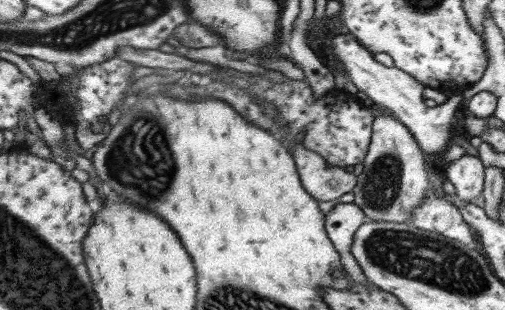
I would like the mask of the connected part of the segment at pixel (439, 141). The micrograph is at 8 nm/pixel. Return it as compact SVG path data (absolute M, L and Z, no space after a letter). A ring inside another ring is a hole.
M349 32L328 37L322 44L324 54L335 56L344 66L344 72L355 83L358 90L367 94L371 101L385 107L385 110L399 118L416 135L417 142L427 154L437 154L444 164L444 154L453 146L453 116L461 104L461 95L451 95L445 102L434 107L425 106L423 90L425 83L419 82L412 74L388 67L376 59L373 51L365 48L357 37Z

